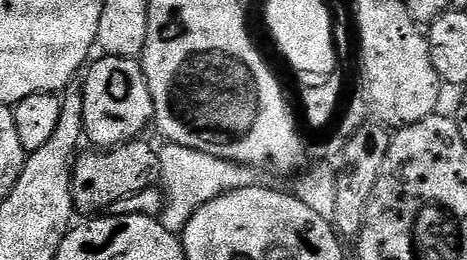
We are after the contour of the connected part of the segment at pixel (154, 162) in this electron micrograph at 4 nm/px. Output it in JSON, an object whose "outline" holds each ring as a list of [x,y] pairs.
{"outline":[[[137,138],[111,150],[84,150],[77,155],[72,165],[72,202],[77,213],[103,213],[119,199],[130,198],[157,183],[160,175],[158,152],[144,142]]]}

